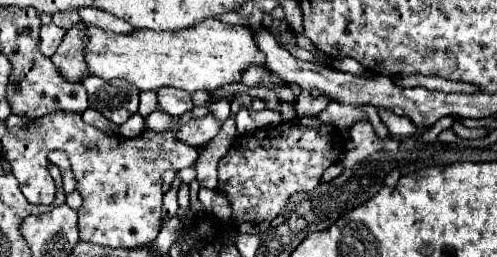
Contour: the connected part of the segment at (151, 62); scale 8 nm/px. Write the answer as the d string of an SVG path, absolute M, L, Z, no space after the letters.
M205 20L203 24L181 32L137 30L133 34L113 34L91 24L87 26L87 32L89 44L85 62L89 74L103 80L125 78L139 90L159 90L163 86L171 86L185 92L215 92L227 84L241 82L241 76L249 66L265 66L265 54L253 40L253 30L245 26L231 26L221 20Z

